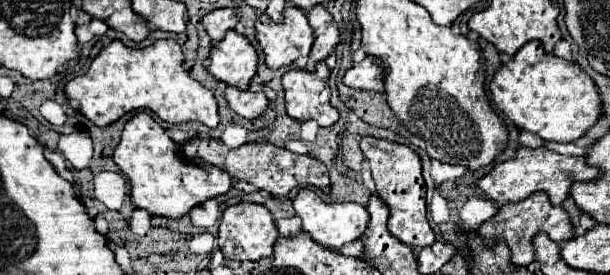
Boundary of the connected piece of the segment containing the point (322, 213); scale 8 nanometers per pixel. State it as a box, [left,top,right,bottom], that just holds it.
[294,188,370,250]

